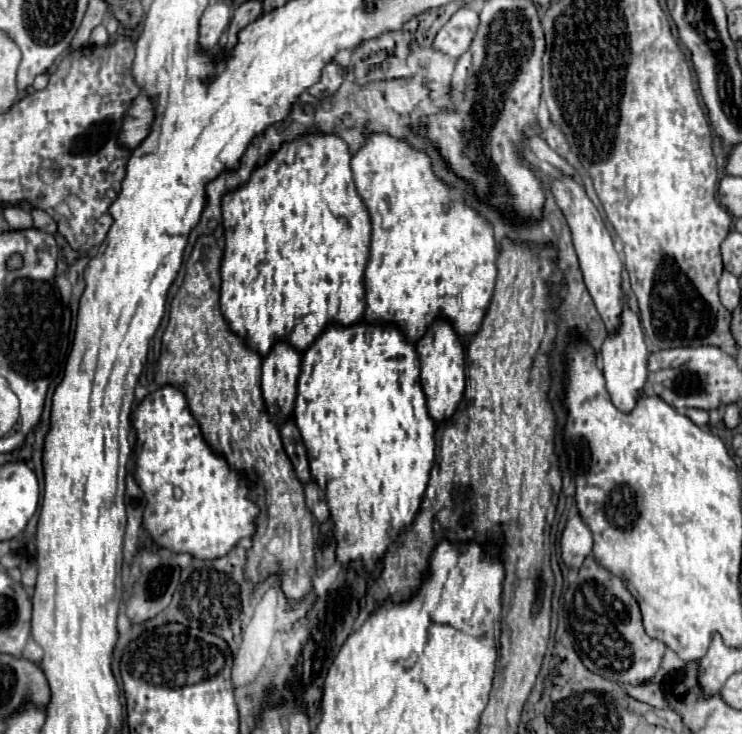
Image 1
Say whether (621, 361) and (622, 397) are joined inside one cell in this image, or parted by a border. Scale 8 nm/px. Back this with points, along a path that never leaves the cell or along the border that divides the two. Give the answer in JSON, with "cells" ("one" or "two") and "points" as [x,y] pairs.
{"cells":"one","points":[[615,378]]}

